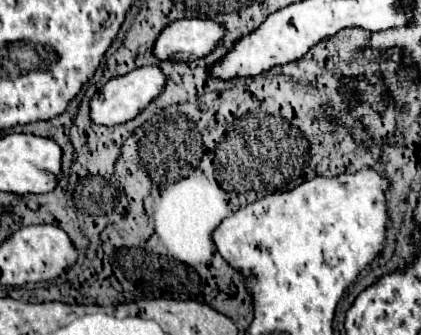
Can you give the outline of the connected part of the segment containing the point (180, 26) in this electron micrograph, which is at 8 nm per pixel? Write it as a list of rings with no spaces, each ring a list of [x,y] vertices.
[[[184,18],[176,20],[156,40],[154,54],[160,60],[194,62],[212,54],[226,34],[226,26],[212,20]]]

